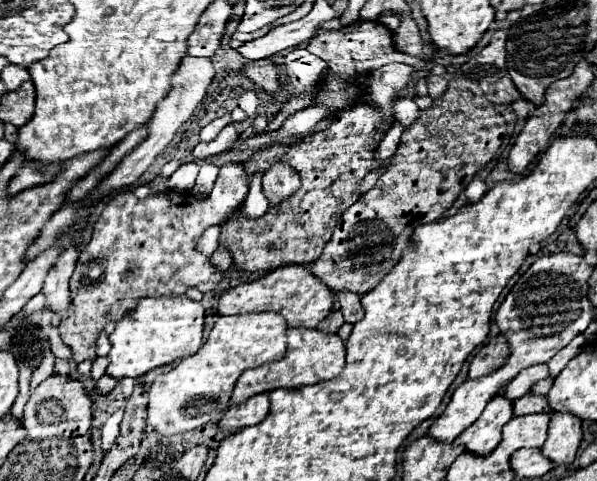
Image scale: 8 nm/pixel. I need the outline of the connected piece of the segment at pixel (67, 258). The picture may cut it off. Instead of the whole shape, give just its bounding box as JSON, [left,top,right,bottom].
[42,243,78,317]

